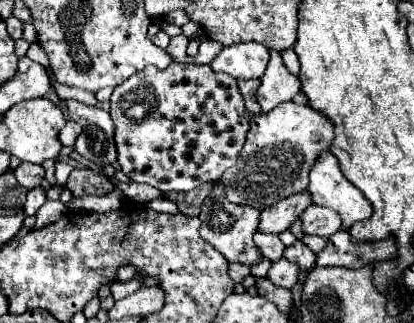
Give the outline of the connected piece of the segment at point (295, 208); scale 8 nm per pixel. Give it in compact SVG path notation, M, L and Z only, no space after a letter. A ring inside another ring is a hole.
M303 190L299 194L291 194L287 198L281 198L279 202L267 206L261 212L261 222L259 230L261 232L271 232L271 234L281 234L291 226L293 220L301 216L301 212L311 204L311 194L309 190Z

